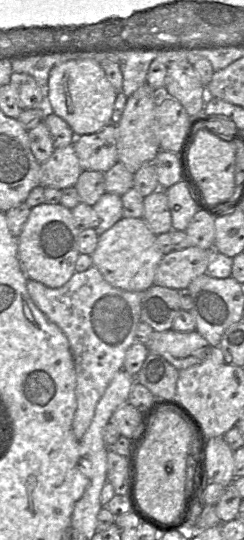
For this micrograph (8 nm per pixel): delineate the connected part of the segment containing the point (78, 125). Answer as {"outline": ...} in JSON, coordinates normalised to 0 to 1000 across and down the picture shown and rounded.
{"outline":[[[295,111],[234,120],[205,131],[193,159],[193,200],[291,235],[307,254],[381,248],[459,230],[484,172],[402,115]]]}

